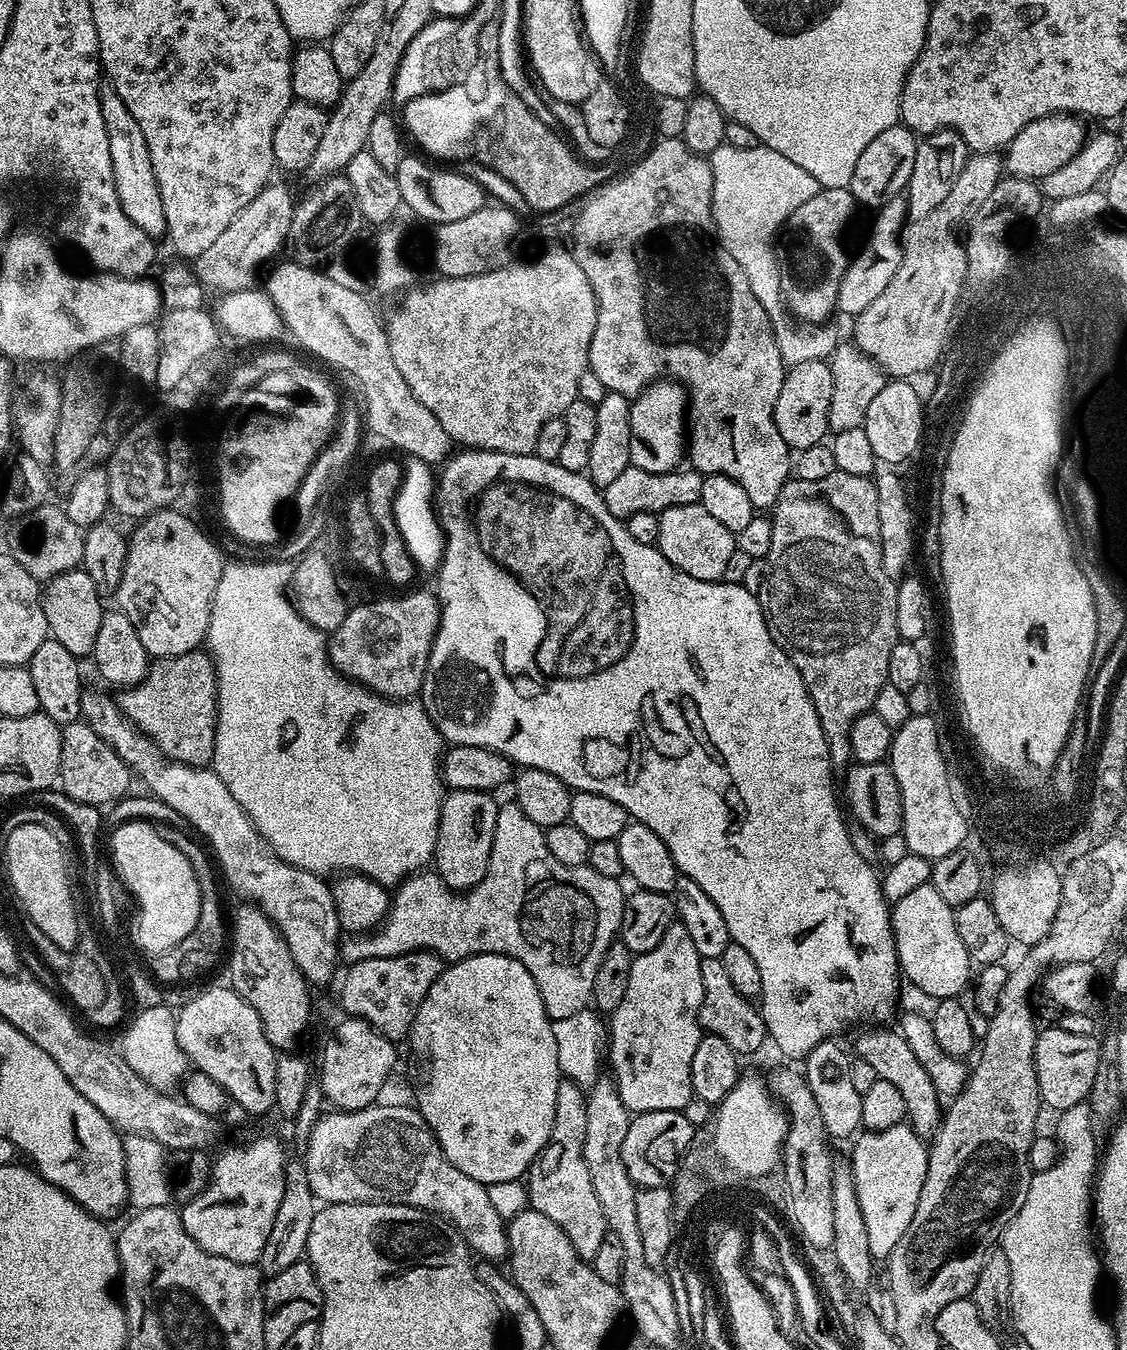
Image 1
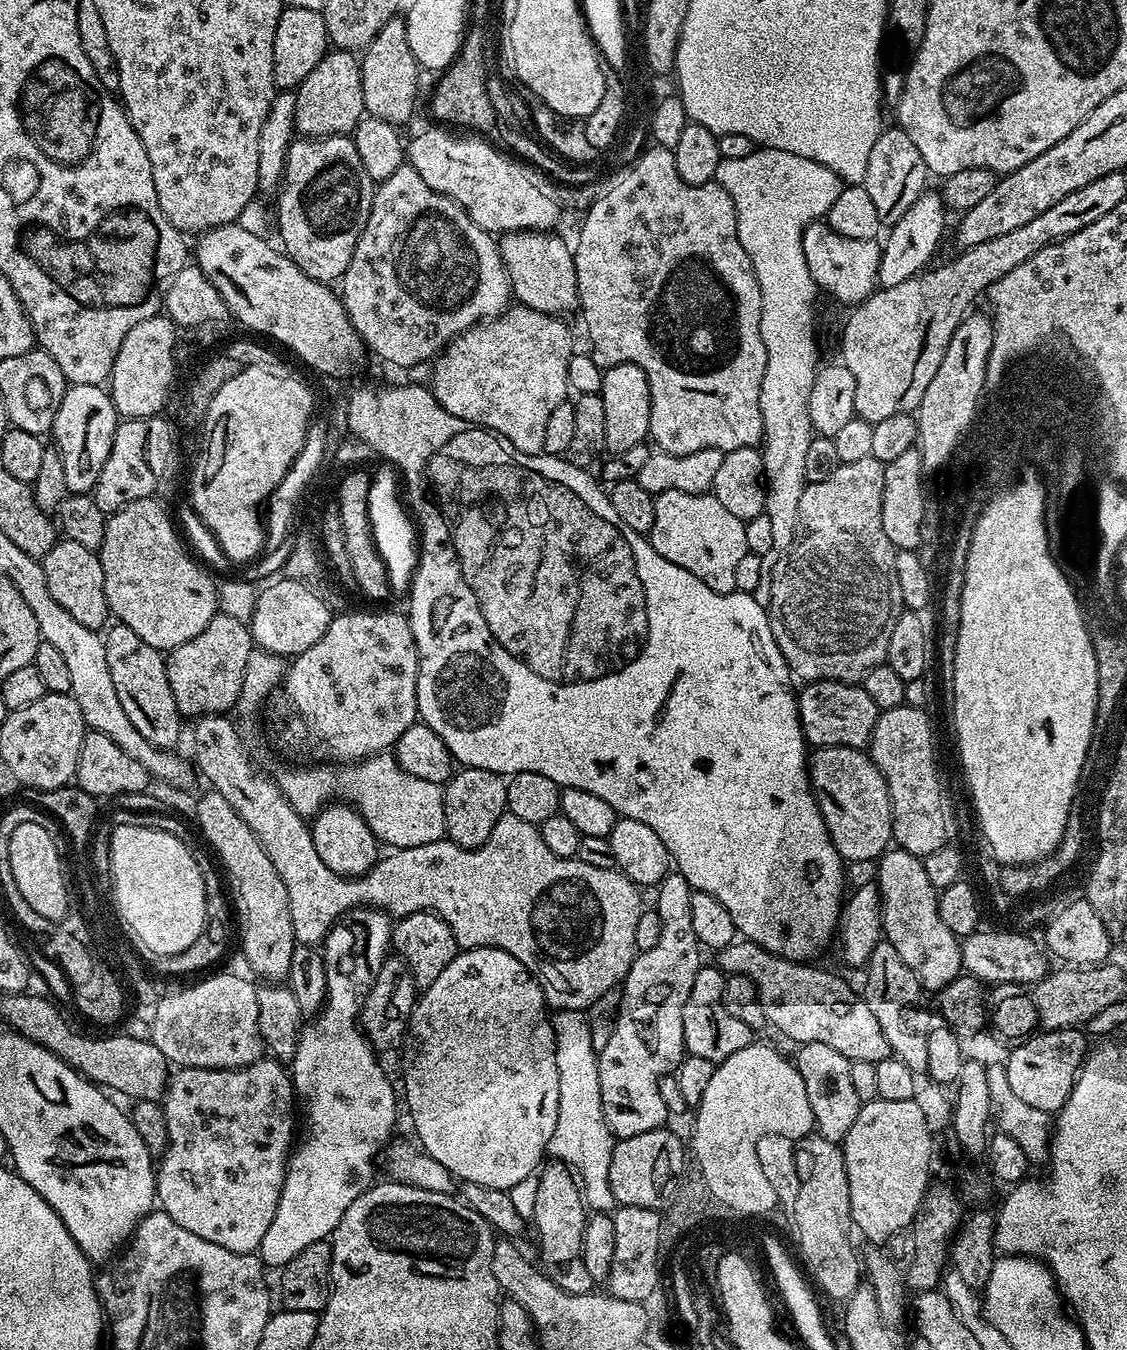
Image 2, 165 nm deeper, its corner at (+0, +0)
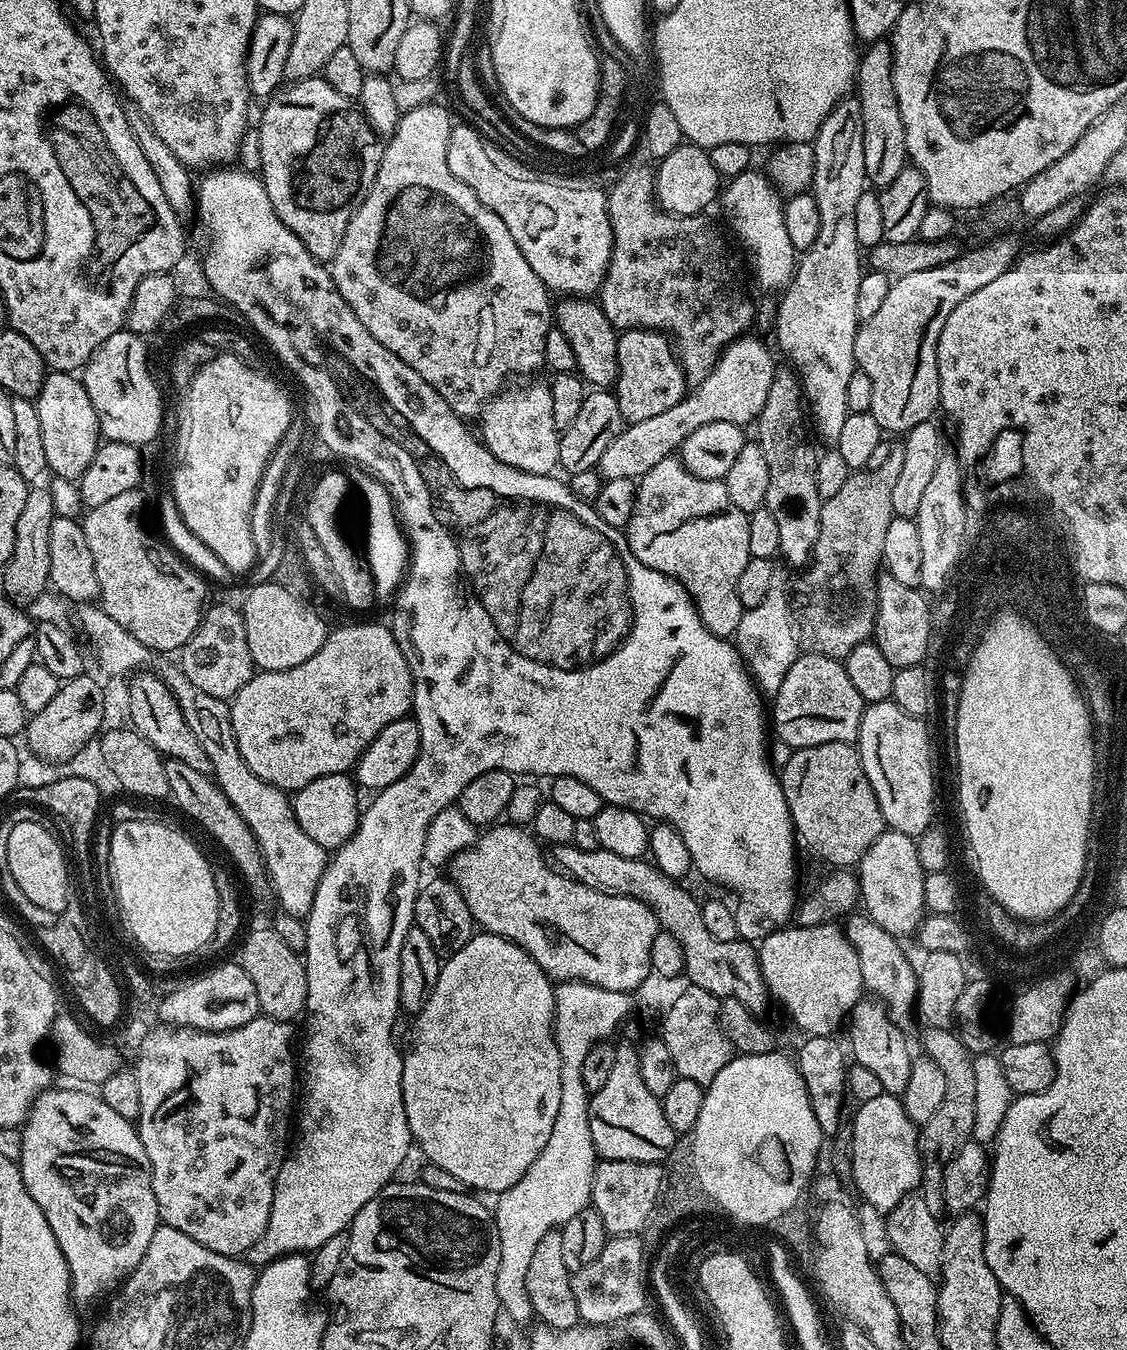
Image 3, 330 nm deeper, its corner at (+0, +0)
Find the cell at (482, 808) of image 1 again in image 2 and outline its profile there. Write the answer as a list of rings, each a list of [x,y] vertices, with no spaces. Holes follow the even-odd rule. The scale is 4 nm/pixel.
[[[461,767],[444,789],[444,830],[447,839],[463,848],[477,848],[490,838],[490,830],[506,814],[506,780],[499,772]]]

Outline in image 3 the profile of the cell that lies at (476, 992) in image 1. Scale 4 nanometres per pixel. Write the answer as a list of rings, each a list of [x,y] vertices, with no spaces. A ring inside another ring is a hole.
[[[481,931],[473,934],[470,942],[462,946],[454,955],[447,957],[440,965],[438,982],[434,982],[434,990],[426,1002],[426,1006],[415,1017],[416,1029],[412,1032],[412,1049],[403,1053],[402,1066],[402,1098],[406,1110],[406,1122],[412,1131],[415,1147],[421,1148],[428,1155],[431,1163],[442,1166],[449,1174],[454,1174],[464,1183],[465,1189],[499,1194],[510,1190],[518,1178],[526,1174],[526,1170],[542,1154],[542,1146],[550,1142],[550,1134],[554,1130],[554,1118],[558,1118],[558,1106],[562,1098],[562,1066],[556,1045],[556,994],[553,981],[540,969],[538,962],[522,950],[514,942],[496,936],[493,932]]]

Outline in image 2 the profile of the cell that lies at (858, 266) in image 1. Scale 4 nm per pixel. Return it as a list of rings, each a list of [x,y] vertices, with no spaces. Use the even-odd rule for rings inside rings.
[[[827,222],[808,224],[802,234],[802,254],[806,254],[806,266],[810,266],[810,278],[814,278],[817,289],[821,293],[829,292],[840,304],[855,306],[876,291],[878,285],[878,262],[881,245],[872,238],[850,238],[833,230]]]

